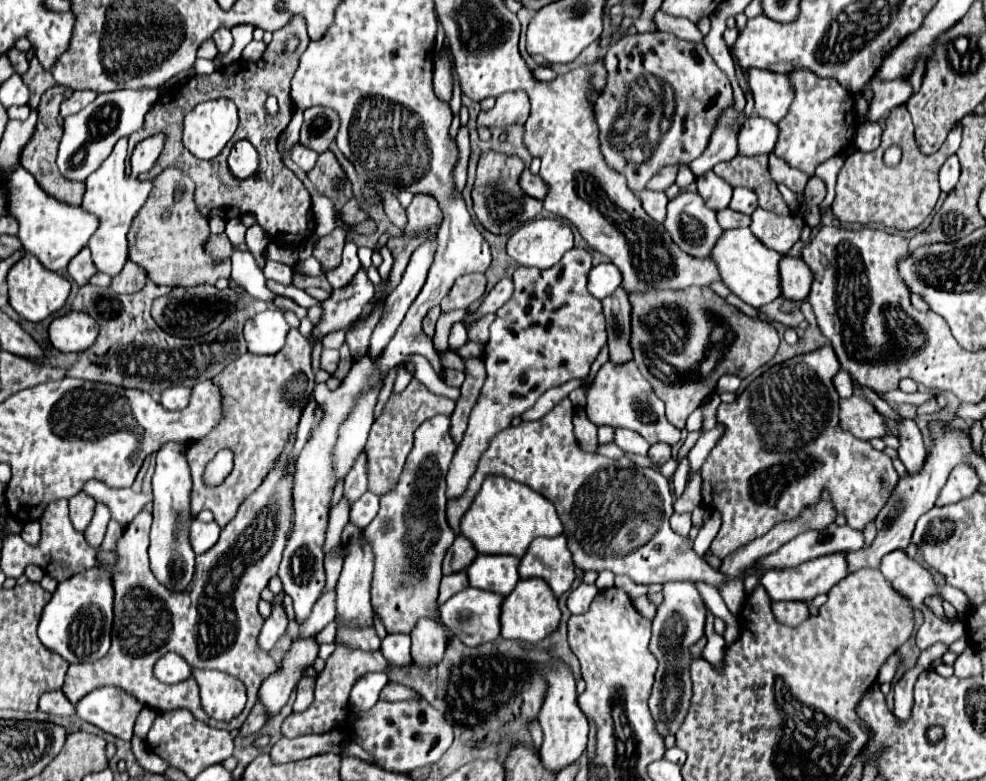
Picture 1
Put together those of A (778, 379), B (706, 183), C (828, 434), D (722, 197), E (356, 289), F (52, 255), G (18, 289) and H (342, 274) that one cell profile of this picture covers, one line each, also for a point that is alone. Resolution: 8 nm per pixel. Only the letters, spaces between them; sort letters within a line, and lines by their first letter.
A C
B D
E
F
G
H

